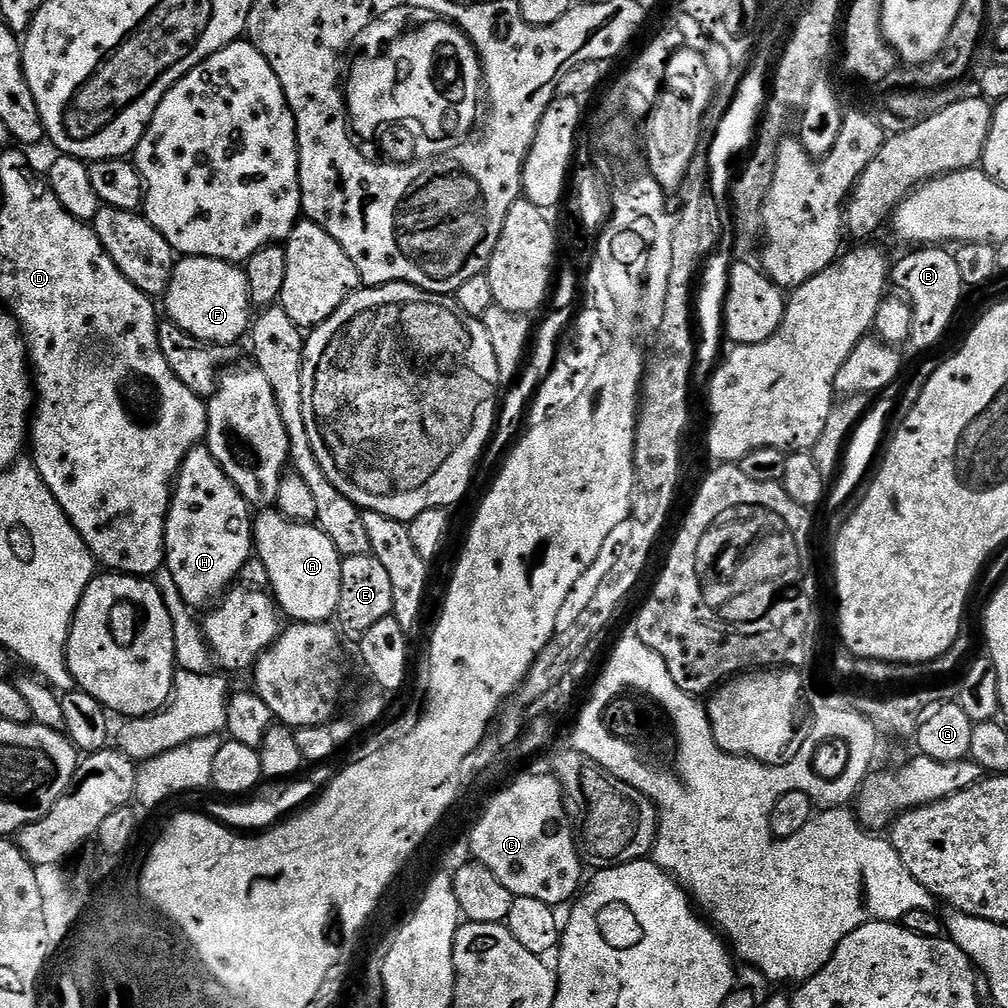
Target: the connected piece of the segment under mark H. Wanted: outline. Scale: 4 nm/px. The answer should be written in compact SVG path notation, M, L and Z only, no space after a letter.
M197 446L190 450L190 454L182 462L179 476L174 481L172 503L168 505L164 527L164 555L166 567L174 576L175 585L192 610L204 607L207 609L213 602L219 601L237 583L236 575L247 566L248 559L253 559L253 509L244 499L244 495L236 489L234 482L226 478L222 466L218 466L207 447Z

